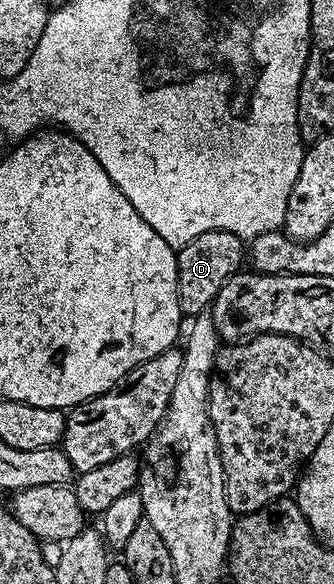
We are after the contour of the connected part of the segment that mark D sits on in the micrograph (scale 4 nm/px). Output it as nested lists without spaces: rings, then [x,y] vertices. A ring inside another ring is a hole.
[[[203,231],[203,235],[195,235],[176,250],[176,254],[179,307],[186,318],[192,319],[212,304],[217,292],[242,268],[243,241],[231,231]]]

